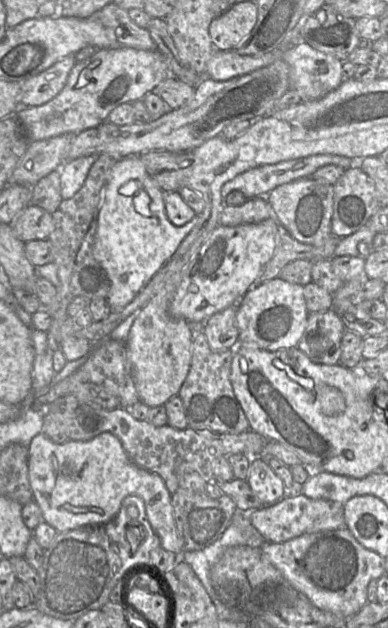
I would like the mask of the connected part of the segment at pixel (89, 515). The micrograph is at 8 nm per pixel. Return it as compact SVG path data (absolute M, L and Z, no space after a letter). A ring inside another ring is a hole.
M39 433L28 446L28 480L33 500L39 505L43 520L57 532L107 523L116 516L123 499L135 495L144 501L147 520L160 539L160 547L177 555L183 552L173 517L173 494L168 491L164 480L158 474L133 463L120 440L111 433L102 433L90 441L67 441L63 444L54 443L43 433Z

